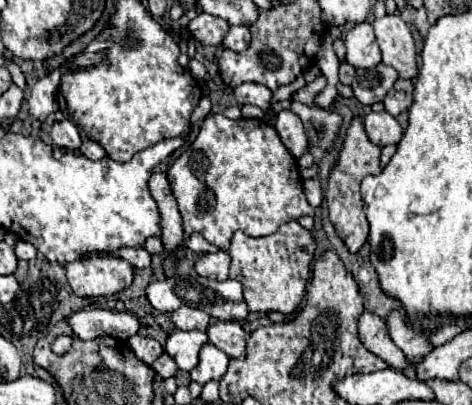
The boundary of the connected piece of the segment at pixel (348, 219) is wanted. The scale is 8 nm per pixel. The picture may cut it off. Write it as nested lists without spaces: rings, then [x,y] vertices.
[[[353,117],[351,125],[345,133],[343,147],[339,151],[337,163],[329,173],[329,183],[327,183],[327,191],[325,191],[325,199],[329,203],[329,219],[331,219],[337,235],[343,239],[343,243],[347,245],[347,249],[351,253],[357,253],[361,249],[361,245],[367,241],[367,235],[369,235],[369,223],[365,219],[363,201],[361,201],[361,195],[359,195],[359,183],[367,175],[381,173],[379,153],[381,153],[381,149],[369,141],[369,137],[363,129],[363,119]]]

